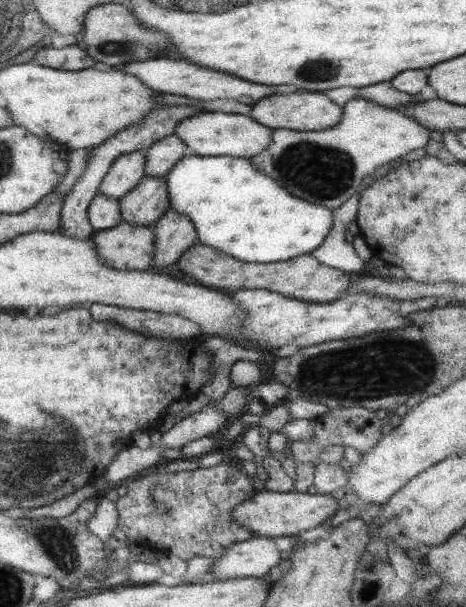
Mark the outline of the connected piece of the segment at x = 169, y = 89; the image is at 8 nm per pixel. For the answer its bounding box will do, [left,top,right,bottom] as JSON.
[123,57,271,106]

